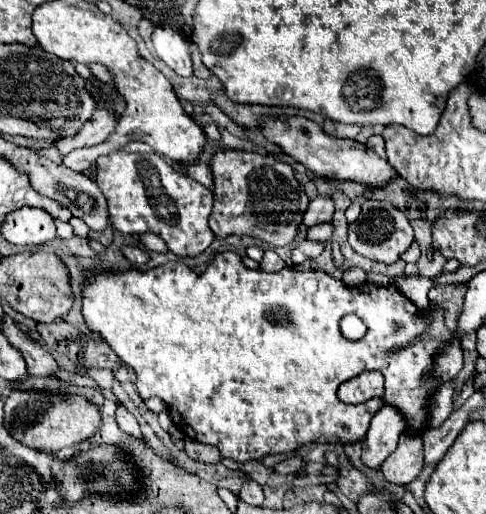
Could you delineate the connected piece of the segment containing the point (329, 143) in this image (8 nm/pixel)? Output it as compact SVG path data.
M265 117L261 123L261 131L267 139L277 143L287 155L291 155L295 161L299 161L319 177L335 181L355 181L367 187L383 187L387 185L387 181L393 181L397 177L395 167L391 167L387 159L379 157L369 147L353 139L331 137L323 133L323 129L317 123L305 117Z

